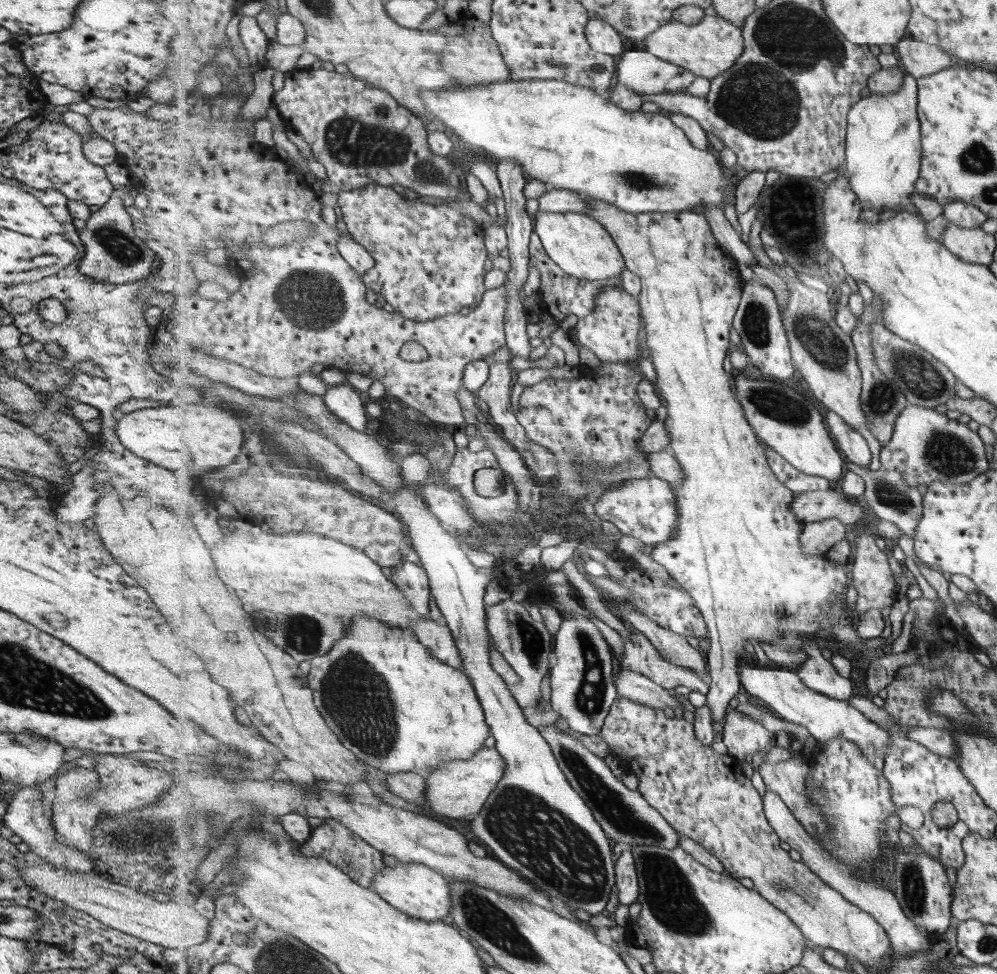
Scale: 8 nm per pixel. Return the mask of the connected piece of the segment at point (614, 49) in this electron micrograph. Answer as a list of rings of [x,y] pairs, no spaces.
[[[599,17],[591,19],[586,26],[586,37],[593,50],[611,56],[625,52],[623,38],[619,34],[620,31],[616,27]]]

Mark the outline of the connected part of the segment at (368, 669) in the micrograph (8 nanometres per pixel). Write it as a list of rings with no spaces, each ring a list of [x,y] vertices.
[[[357,618],[352,626],[353,628],[348,629],[347,636],[342,638],[341,642],[337,642],[337,646],[329,654],[311,660],[311,669],[308,673],[308,682],[313,688],[317,708],[341,742],[348,746],[357,759],[360,759],[365,765],[382,771],[388,776],[401,772],[415,772],[429,777],[431,771],[439,769],[447,762],[473,759],[484,748],[485,741],[492,734],[492,730],[486,721],[484,706],[481,704],[476,687],[473,686],[473,680],[469,678],[469,675],[441,662],[429,648],[418,641],[418,636],[411,628],[389,626],[380,620],[373,620],[373,618]]]

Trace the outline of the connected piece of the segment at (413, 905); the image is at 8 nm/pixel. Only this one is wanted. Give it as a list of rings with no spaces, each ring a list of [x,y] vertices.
[[[398,861],[396,867],[385,867],[376,874],[372,889],[386,902],[412,915],[413,918],[441,921],[450,916],[453,908],[449,881],[436,869],[429,868],[420,862]]]

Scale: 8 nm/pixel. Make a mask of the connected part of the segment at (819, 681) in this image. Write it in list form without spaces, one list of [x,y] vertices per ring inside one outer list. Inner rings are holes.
[[[805,642],[800,646],[808,659],[797,672],[801,680],[813,690],[837,700],[848,701],[853,696],[853,682],[839,676],[835,666],[821,652],[816,642]]]

